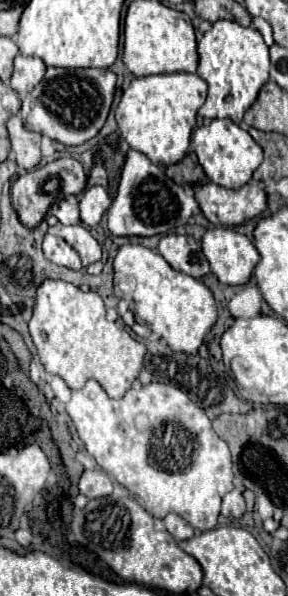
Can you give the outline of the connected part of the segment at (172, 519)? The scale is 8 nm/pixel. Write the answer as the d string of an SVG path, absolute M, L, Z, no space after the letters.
M169 513L165 519L163 519L167 531L177 539L177 541L183 541L183 539L189 539L195 535L195 529L181 517L181 515L175 515L175 513Z

